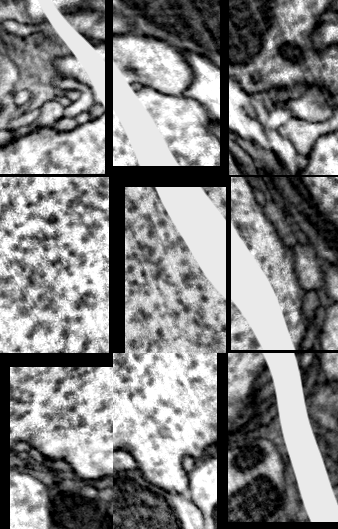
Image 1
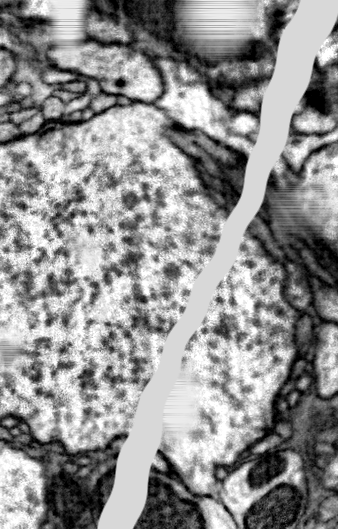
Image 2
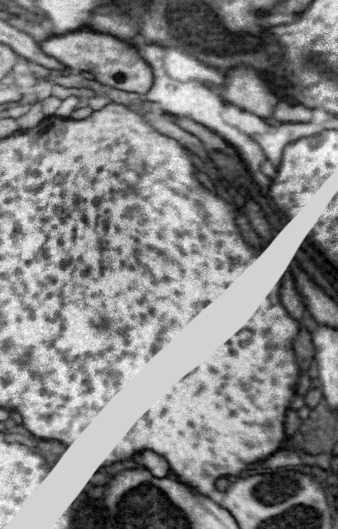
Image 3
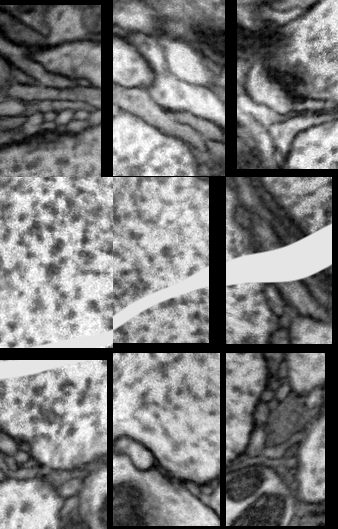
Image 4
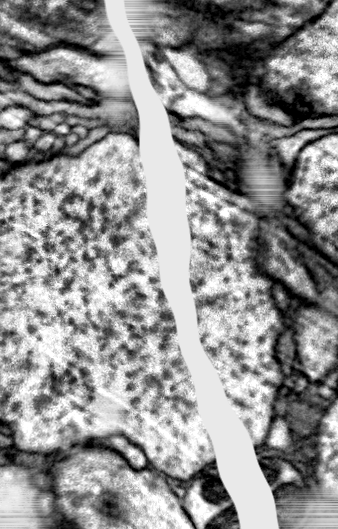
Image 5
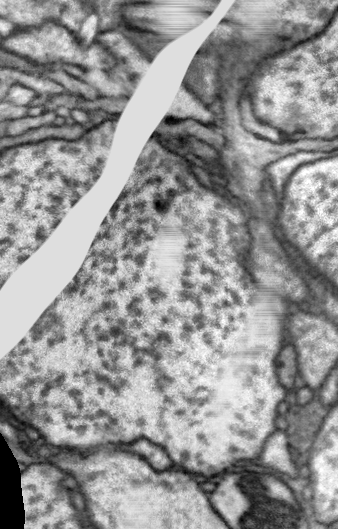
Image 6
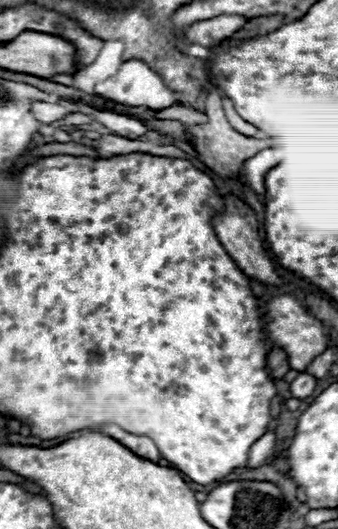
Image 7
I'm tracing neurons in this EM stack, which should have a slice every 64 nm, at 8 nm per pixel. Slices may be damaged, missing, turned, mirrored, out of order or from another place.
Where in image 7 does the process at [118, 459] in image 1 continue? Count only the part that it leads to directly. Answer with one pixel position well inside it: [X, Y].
[144, 447]

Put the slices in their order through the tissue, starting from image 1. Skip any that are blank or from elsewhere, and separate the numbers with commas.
1, 2, 3, 4, 5, 6, 7

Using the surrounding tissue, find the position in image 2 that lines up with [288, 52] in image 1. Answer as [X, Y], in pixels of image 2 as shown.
[256, 51]

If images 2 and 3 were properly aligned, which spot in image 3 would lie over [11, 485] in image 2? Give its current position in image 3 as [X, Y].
[7, 478]

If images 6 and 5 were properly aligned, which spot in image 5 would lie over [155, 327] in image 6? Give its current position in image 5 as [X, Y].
[132, 329]

